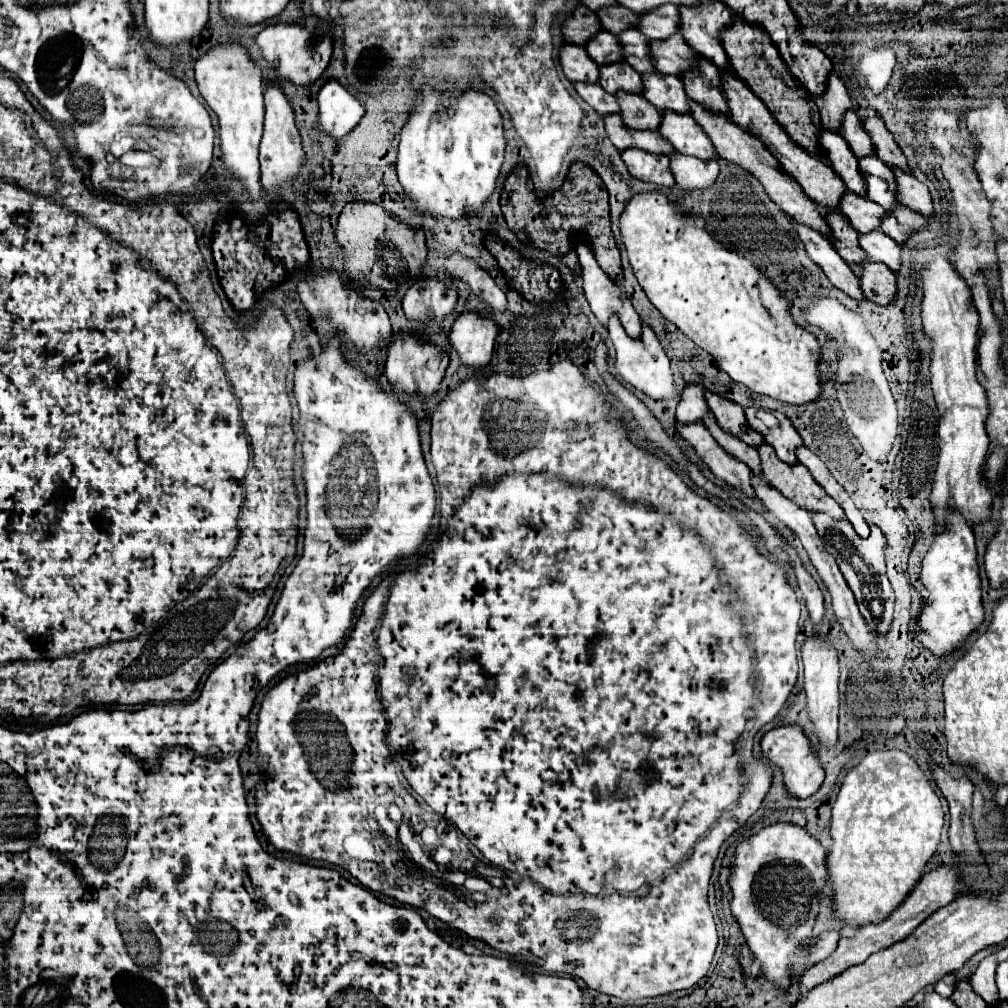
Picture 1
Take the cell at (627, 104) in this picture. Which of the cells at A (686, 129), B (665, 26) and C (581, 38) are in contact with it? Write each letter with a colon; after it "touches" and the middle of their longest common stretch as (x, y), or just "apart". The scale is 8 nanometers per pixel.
A: touches (660, 121)
B: apart
C: apart

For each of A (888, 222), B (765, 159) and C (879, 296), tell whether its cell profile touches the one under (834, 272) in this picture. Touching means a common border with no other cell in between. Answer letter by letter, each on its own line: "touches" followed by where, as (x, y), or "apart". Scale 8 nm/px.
A: apart
B: touches (810, 226)
C: touches (858, 282)

